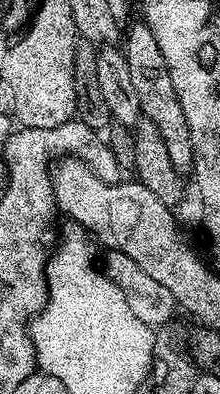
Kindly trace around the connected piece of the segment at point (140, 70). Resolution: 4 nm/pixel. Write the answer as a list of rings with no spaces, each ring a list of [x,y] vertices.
[[[144,23],[132,25],[128,26],[130,29],[126,33],[124,30],[123,52],[141,104],[141,116],[144,120],[155,123],[159,135],[163,135],[163,143],[167,147],[171,163],[182,175],[192,174],[195,151],[191,143],[191,131],[183,115],[183,106],[179,104],[179,95],[175,95],[175,83],[171,83],[171,71],[167,71],[167,59],[163,59],[163,51],[159,51],[159,43],[155,43],[155,35],[151,35],[149,25]]]

